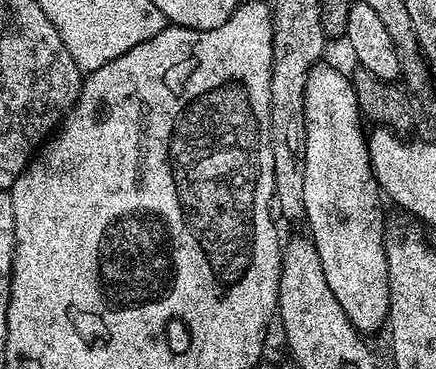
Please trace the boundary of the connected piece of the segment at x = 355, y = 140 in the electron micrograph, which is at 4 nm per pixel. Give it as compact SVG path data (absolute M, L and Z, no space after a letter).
M318 63L307 75L307 87L303 87L303 119L305 120L305 131L307 133L307 147L305 148L305 178L303 179L303 207L305 208L304 224L309 224L307 230L313 246L319 251L319 263L323 263L323 275L327 275L327 287L331 287L331 295L335 295L339 307L343 307L343 315L351 321L357 332L362 335L382 332L383 326L389 320L389 268L387 267L387 255L385 254L385 238L387 236L387 224L385 225L385 213L381 210L383 194L377 188L377 181L373 177L373 168L369 158L369 142L366 130L361 130L363 118L361 109L355 99L353 82L348 76L345 77L333 65Z

